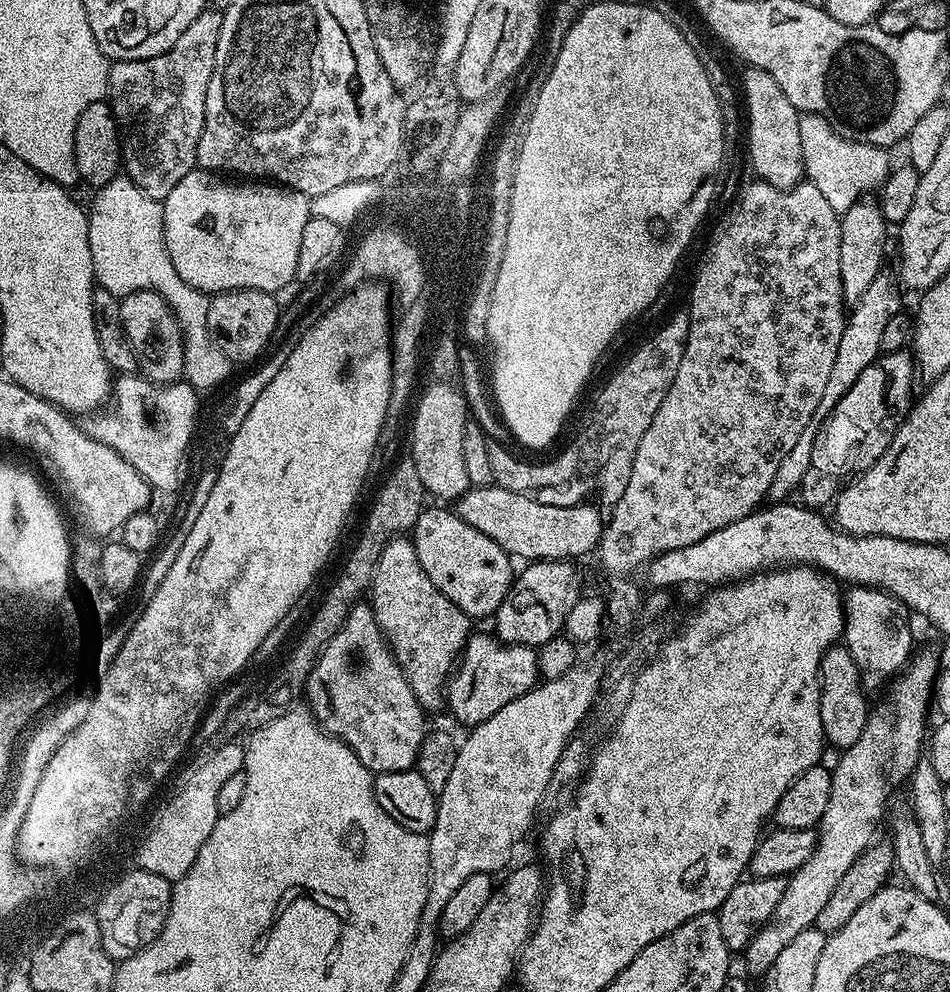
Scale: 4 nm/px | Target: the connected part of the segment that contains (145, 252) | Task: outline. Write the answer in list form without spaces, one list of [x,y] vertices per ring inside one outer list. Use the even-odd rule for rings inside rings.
[[[121,174],[109,184],[95,189],[92,208],[88,214],[88,241],[92,259],[92,275],[99,287],[118,297],[150,290],[164,299],[171,308],[182,333],[183,379],[201,393],[216,388],[228,380],[234,371],[231,360],[214,345],[206,326],[209,293],[199,292],[174,270],[164,237],[164,205],[159,200],[144,196],[138,186]]]

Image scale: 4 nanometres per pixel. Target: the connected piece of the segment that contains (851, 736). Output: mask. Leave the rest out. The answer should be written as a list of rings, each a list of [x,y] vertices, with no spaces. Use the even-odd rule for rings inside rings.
[[[843,646],[828,648],[820,660],[820,713],[824,739],[833,749],[849,748],[862,738],[862,730],[866,730],[870,715],[870,703],[864,695],[864,681],[854,658],[850,658],[850,650]]]

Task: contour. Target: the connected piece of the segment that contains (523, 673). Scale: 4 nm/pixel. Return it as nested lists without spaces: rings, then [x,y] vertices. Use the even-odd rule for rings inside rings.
[[[495,635],[469,636],[464,651],[446,685],[446,708],[460,724],[475,726],[486,722],[490,714],[498,714],[506,702],[522,698],[535,688],[540,675],[540,657],[535,647],[526,644],[505,644]]]

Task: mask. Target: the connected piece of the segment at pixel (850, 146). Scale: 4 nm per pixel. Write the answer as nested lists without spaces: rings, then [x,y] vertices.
[[[805,112],[800,117],[799,133],[801,134],[802,158],[807,179],[834,206],[834,210],[843,214],[850,210],[867,192],[867,188],[879,189],[889,176],[889,149],[875,148],[862,142],[847,140],[839,136],[826,118],[816,112]]]

